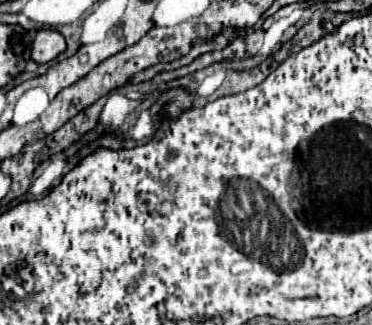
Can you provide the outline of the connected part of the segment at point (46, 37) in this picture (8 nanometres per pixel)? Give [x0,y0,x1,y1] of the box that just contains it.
[32,28,66,64]

